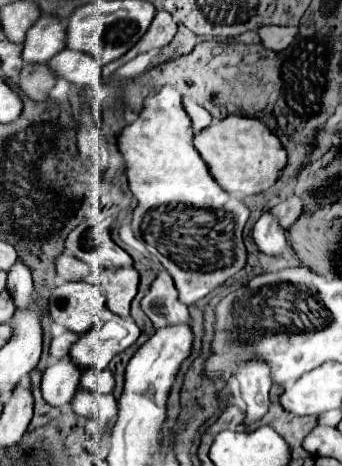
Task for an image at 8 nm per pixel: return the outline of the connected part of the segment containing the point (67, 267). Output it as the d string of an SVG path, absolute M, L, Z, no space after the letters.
M62 253L56 259L56 271L64 281L82 281L88 275L88 265L68 253Z

